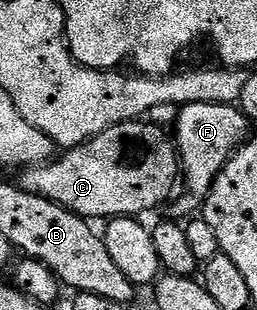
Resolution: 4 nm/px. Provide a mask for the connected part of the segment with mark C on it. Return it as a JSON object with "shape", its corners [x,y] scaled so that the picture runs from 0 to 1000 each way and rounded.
{"shape":[[[549,387],[451,400],[432,419],[401,419],[401,432],[354,445],[335,465],[241,487],[183,529],[86,552],[78,603],[121,626],[183,639],[350,716],[409,716],[459,697],[560,700],[560,684],[595,684],[623,658],[677,642],[673,603],[685,594],[693,603],[696,571],[712,555],[696,481],[665,448],[661,429],[654,439],[642,426],[654,423],[630,403]]]}

